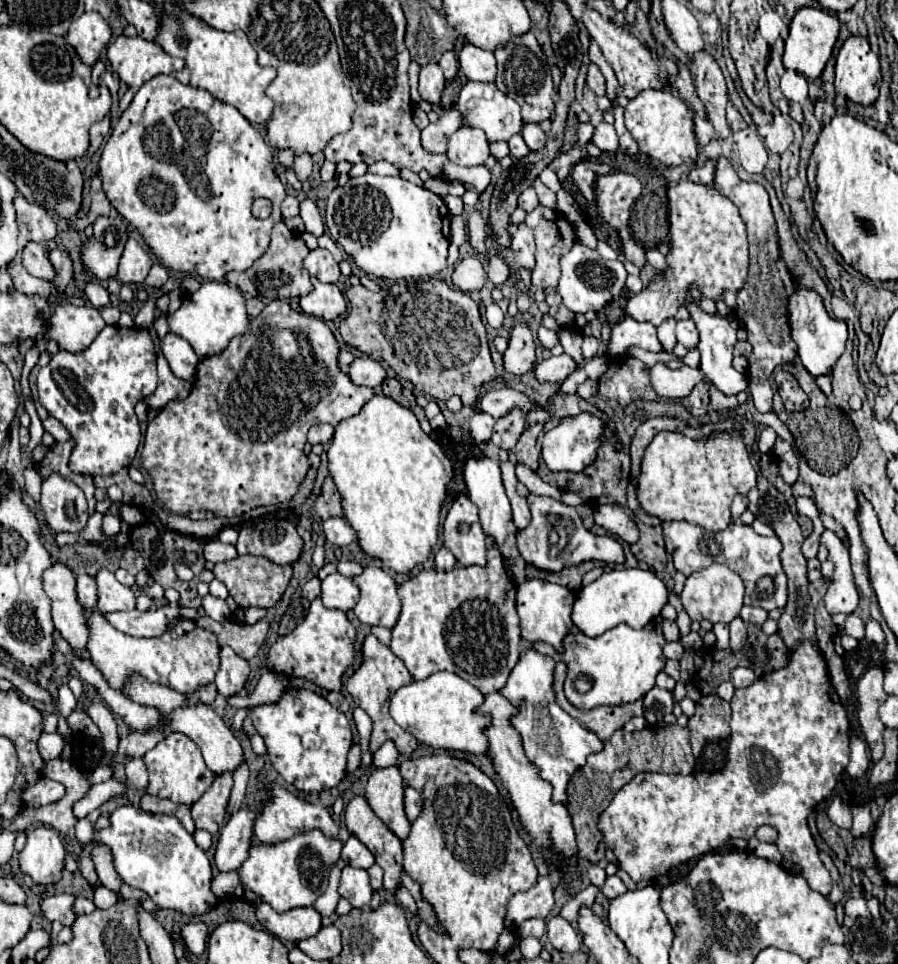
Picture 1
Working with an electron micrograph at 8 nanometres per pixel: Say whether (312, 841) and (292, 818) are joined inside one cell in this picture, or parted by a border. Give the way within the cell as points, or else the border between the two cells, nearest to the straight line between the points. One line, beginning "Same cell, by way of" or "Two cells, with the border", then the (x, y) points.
Two cells, with the border (257, 842), (268, 845), (280, 844), (294, 838), (297, 834), (304, 834), (313, 830), (320, 830), (325, 836), (337, 839)

